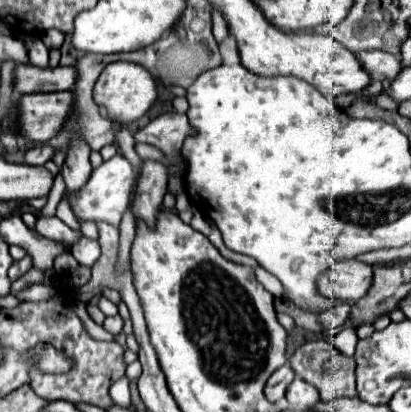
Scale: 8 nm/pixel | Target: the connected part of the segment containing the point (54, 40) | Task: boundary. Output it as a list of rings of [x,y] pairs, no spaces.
[[[48,30],[48,32],[42,34],[42,42],[46,44],[48,50],[52,50],[52,48],[60,48],[62,42],[64,42],[64,34],[58,32],[58,30]]]

